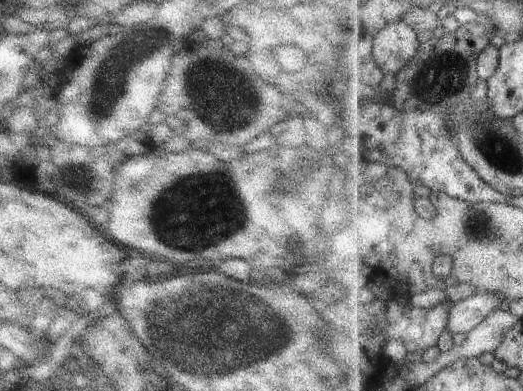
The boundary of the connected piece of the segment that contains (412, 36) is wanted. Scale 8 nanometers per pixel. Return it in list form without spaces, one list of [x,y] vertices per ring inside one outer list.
[[[404,20],[390,23],[373,38],[372,55],[387,74],[397,74],[418,55],[420,35]]]

